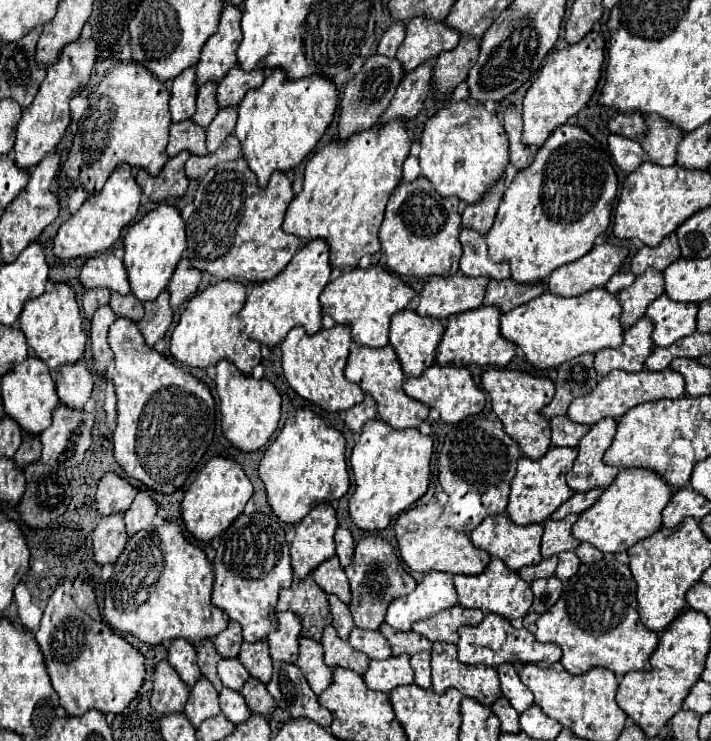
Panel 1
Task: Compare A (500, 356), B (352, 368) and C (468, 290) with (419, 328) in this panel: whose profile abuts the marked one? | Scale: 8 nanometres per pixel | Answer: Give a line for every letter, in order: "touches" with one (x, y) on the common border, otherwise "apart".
A: touches (439, 342)
B: touches (398, 360)
C: touches (427, 316)

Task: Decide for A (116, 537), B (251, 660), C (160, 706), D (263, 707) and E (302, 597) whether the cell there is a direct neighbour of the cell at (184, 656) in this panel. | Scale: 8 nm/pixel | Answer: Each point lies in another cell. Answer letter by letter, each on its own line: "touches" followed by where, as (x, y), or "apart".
A: apart
B: apart
C: touches (177, 674)
D: apart
E: apart

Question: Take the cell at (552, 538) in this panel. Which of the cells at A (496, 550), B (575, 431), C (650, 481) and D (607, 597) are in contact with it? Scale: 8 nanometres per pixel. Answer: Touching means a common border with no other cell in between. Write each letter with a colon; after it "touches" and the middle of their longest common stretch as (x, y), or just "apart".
A: touches (540, 541)
B: apart
C: touches (571, 530)
D: apart

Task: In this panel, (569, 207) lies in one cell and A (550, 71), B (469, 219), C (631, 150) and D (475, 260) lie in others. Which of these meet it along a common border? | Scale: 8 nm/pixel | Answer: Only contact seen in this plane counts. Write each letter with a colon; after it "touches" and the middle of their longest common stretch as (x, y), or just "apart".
A: touches (550, 135)
B: touches (496, 212)
C: touches (610, 155)
D: touches (496, 261)

